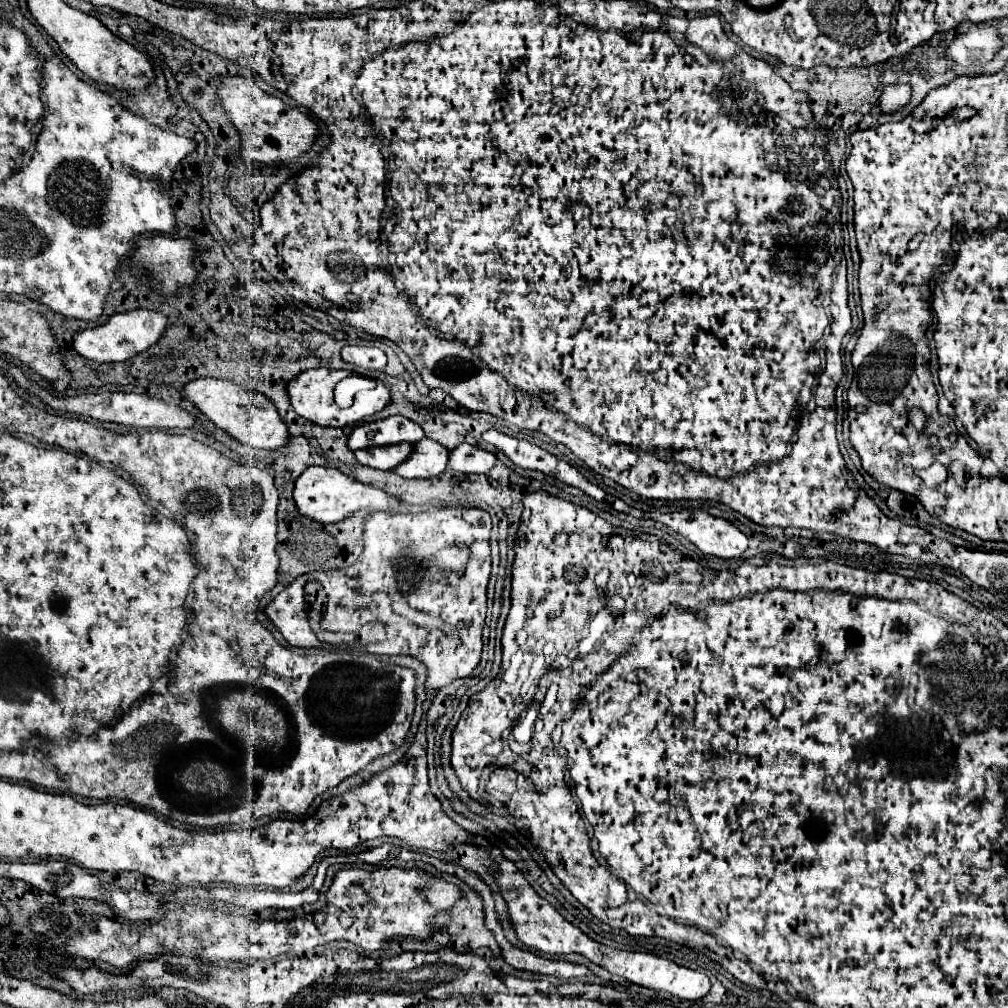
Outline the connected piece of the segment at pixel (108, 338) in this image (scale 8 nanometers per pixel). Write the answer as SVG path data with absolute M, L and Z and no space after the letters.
M135 309L129 313L115 313L105 325L83 329L73 337L73 349L83 355L85 359L97 363L111 363L111 361L127 361L137 353L143 353L151 345L155 345L167 329L167 317L159 311L149 309Z

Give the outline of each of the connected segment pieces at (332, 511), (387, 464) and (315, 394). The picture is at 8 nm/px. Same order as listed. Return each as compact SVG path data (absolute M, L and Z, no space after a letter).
M333 467L305 469L299 475L299 479L295 481L293 499L295 499L299 513L317 523L337 523L337 521L353 515L359 509L367 509L367 511L399 511L401 509L401 501L397 497L383 493L383 489L363 485L361 481L355 481L355 479L347 477L345 473L339 473L339 469L333 469Z
M399 443L399 445L385 445L379 449L361 449L361 451L355 451L355 457L359 463L369 465L373 469L391 471L403 461L407 461L411 453L413 453L411 443Z
M309 369L301 373L287 385L291 407L297 415L325 427L343 427L351 425L345 417L345 411L335 403L335 387L345 377L351 377L353 371L335 371L335 369Z

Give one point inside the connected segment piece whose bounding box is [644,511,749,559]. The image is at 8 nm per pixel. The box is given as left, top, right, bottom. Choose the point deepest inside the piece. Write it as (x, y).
(714, 536)

